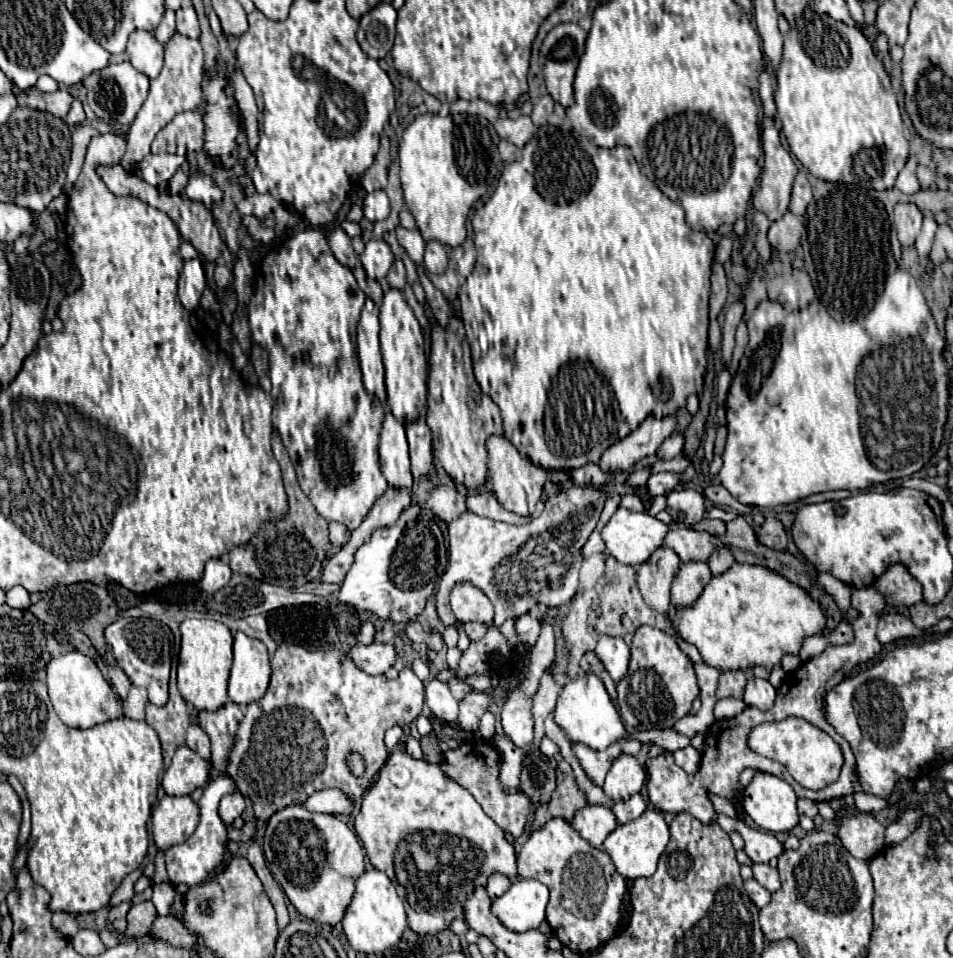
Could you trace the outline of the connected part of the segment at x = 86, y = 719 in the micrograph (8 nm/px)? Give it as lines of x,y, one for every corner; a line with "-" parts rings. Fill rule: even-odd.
70,651
56,659
50,659
46,673
48,673
46,683
48,683
50,701
64,725
74,729
90,729
100,723
124,717
122,699
116,695
114,687
102,675
94,659
84,655
82,651

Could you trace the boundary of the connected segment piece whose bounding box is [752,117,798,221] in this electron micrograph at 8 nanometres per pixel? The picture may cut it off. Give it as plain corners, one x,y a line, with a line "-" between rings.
764,117
764,121
762,121
762,147
764,147
764,167
762,167
762,175
760,175
760,185
754,191
754,195
752,195
752,203
754,203
754,209
758,209
764,215
768,215
770,221
776,221
788,209
792,181
794,181
796,173
798,173
798,167
792,161
790,153
786,149
782,149
776,121
770,119
770,117

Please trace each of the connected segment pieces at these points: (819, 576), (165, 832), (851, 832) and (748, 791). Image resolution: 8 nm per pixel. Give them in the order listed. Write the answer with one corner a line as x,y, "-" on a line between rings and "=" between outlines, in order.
814,573
814,581
818,587
822,587
826,593
832,595
832,599
840,605
842,611
850,607
850,587
838,579
834,579
830,573
=
166,795
152,811
152,835
158,849
184,843
198,827
200,811
192,797
=
854,811
836,821
836,835
858,859
870,859
884,849
884,827
872,813
=
758,771
742,791
744,813
762,829
778,833
798,825
794,789
776,775

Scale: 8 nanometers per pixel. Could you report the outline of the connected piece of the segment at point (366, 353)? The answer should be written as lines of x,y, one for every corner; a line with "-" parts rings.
366,299
358,321
358,359
364,375
364,387
370,395
376,395
386,403
386,385
384,385
384,363
378,341
378,305
372,299

